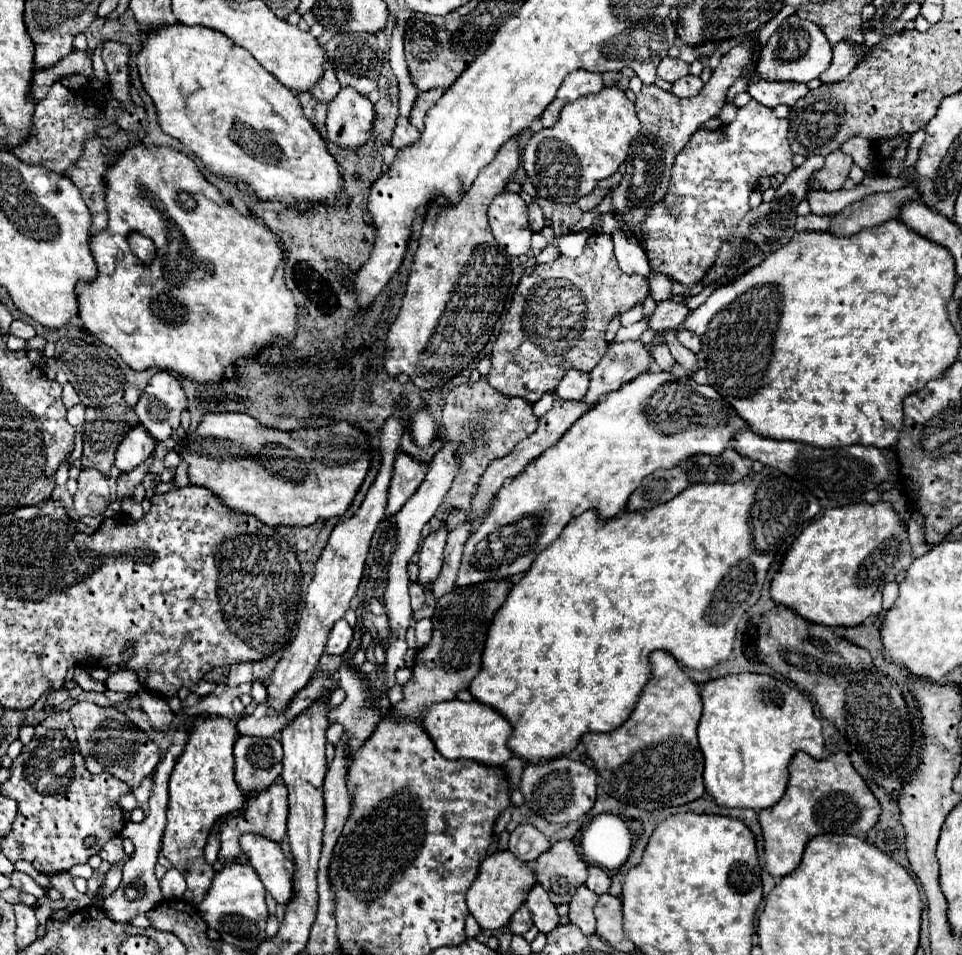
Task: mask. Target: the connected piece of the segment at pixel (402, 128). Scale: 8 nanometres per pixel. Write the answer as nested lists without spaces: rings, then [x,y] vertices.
[[[398,116],[396,128],[394,128],[394,134],[392,134],[392,140],[390,140],[390,146],[394,146],[394,148],[400,150],[400,148],[404,148],[404,146],[414,144],[416,138],[420,138],[420,132],[410,126],[408,118]]]

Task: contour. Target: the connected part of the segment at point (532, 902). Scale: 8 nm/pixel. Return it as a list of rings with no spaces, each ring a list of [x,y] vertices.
[[[536,884],[536,886],[528,892],[526,906],[528,906],[530,912],[532,912],[534,926],[536,926],[542,934],[550,934],[550,932],[558,926],[560,916],[558,916],[558,912],[556,912],[556,906],[550,902],[548,894],[542,890],[540,884]]]

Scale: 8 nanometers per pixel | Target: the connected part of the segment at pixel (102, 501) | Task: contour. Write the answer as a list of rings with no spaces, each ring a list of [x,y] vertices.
[[[94,466],[82,470],[78,476],[78,492],[74,494],[74,508],[80,516],[100,516],[110,504],[108,480]]]

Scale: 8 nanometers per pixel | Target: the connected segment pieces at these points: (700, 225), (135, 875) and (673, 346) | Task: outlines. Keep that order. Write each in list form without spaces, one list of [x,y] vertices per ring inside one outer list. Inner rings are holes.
[[[756,100],[738,108],[734,122],[718,130],[698,130],[690,144],[676,156],[672,166],[670,196],[664,200],[664,234],[648,234],[648,218],[644,224],[646,252],[652,270],[664,272],[668,278],[694,286],[712,262],[722,242],[726,242],[744,214],[750,210],[748,196],[758,178],[778,172],[792,172],[792,148],[786,138],[788,120],[776,118],[774,112]]]
[[[190,718],[184,726],[180,726],[174,734],[174,742],[172,746],[168,748],[168,752],[164,754],[164,758],[160,760],[158,768],[156,768],[156,774],[154,774],[154,786],[152,786],[152,794],[150,794],[150,812],[148,816],[140,822],[140,824],[134,824],[134,822],[126,822],[124,830],[122,830],[122,836],[130,838],[134,842],[134,854],[126,860],[124,864],[124,878],[118,886],[118,890],[114,890],[102,904],[102,910],[106,912],[108,918],[112,918],[114,922],[128,922],[130,918],[138,916],[138,914],[146,914],[150,912],[152,908],[156,908],[164,898],[162,898],[162,892],[160,892],[160,884],[158,884],[158,878],[154,876],[154,866],[156,866],[156,856],[160,852],[160,840],[162,840],[162,832],[164,832],[164,826],[166,826],[166,808],[168,808],[168,780],[170,780],[170,774],[172,774],[172,768],[176,764],[176,760],[180,758],[184,746],[186,746],[186,740],[188,740],[188,734],[190,734],[190,728],[192,728],[192,722],[194,718]]]
[[[662,330],[660,334],[664,336],[666,346],[668,346],[670,354],[674,356],[674,360],[676,360],[688,374],[696,372],[696,370],[698,370],[698,366],[696,366],[698,358],[696,358],[694,352],[690,352],[690,350],[684,348],[684,346],[680,346],[680,342],[678,342],[678,338],[676,338],[676,332],[666,332],[666,330]]]

